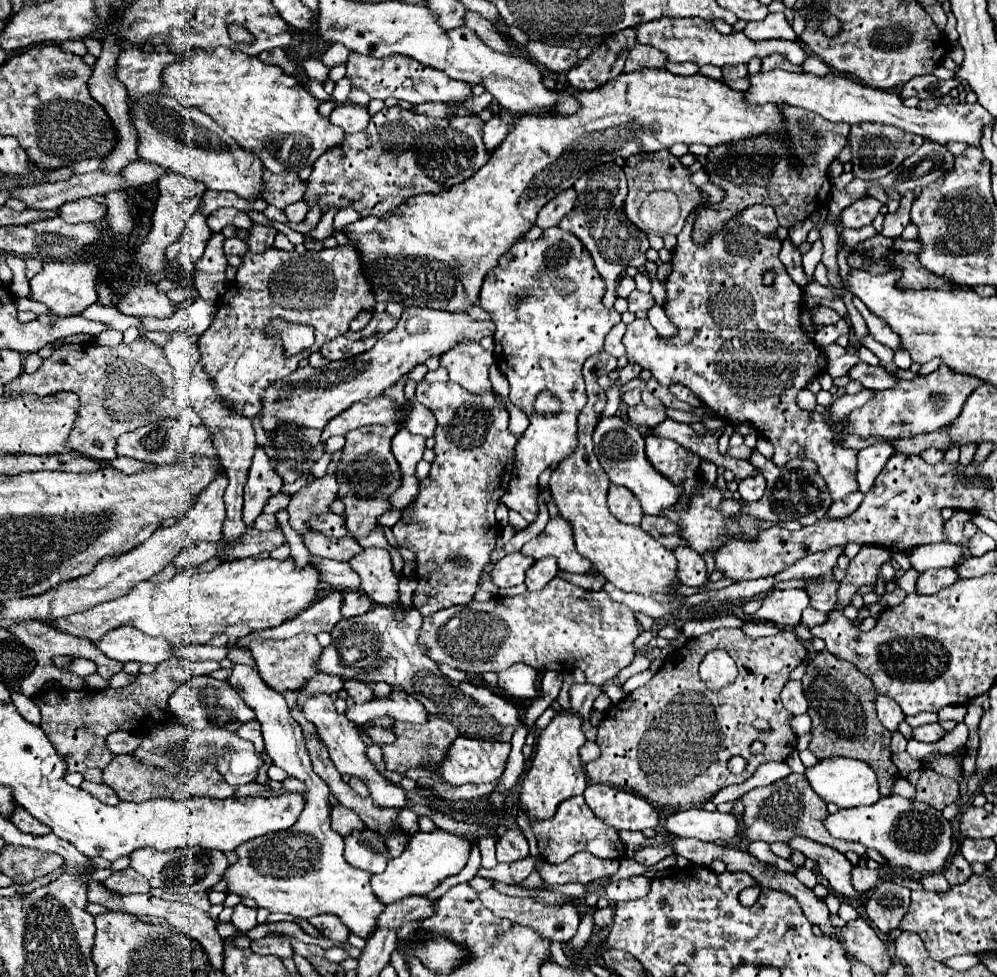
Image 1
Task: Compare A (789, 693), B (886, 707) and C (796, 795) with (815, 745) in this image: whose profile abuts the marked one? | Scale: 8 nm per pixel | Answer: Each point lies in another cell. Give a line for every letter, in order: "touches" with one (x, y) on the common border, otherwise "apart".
A: touches (804, 696)
B: touches (879, 718)
C: apart

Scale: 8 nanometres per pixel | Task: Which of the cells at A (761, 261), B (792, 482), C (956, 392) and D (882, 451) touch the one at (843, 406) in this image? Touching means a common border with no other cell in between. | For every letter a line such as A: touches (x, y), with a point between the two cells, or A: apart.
A: touches (829, 420)
B: apart
C: touches (859, 407)
D: apart

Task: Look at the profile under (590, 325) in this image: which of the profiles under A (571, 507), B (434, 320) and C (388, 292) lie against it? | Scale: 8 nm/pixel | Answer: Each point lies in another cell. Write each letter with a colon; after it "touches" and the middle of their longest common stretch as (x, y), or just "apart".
A: touches (583, 406)
B: touches (493, 325)
C: touches (494, 267)

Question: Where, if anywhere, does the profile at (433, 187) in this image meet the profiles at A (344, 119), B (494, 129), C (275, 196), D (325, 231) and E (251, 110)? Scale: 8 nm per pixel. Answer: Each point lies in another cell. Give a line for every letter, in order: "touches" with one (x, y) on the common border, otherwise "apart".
A: touches (361, 130)
B: touches (482, 138)
C: touches (305, 190)
D: touches (331, 206)
E: touches (327, 150)

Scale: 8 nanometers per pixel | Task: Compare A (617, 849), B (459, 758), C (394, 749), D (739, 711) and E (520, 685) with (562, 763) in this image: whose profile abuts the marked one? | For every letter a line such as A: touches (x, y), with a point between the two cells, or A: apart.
A: touches (556, 809)
B: apart
C: apart
D: touches (585, 773)
E: apart

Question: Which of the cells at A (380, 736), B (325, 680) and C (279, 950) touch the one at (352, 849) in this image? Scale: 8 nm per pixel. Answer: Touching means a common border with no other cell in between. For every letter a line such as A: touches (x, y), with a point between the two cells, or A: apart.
A: apart
B: apart
C: apart

